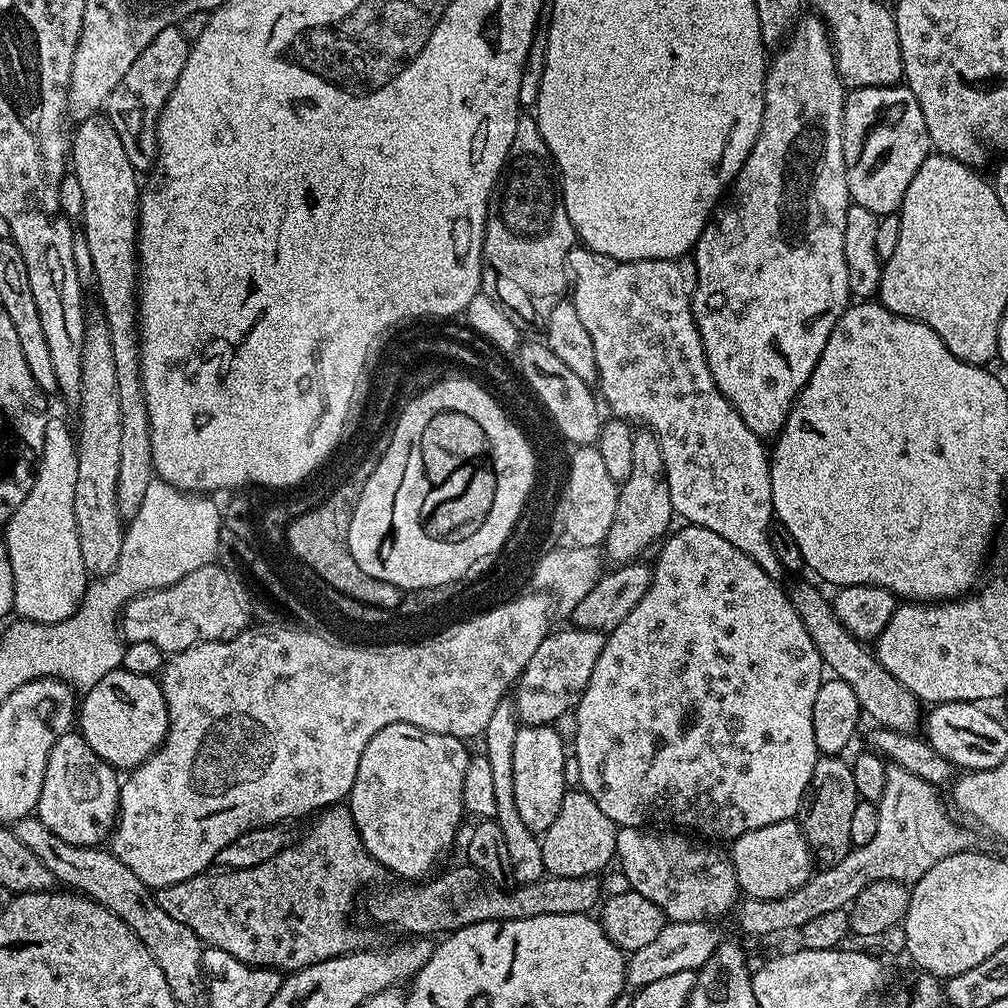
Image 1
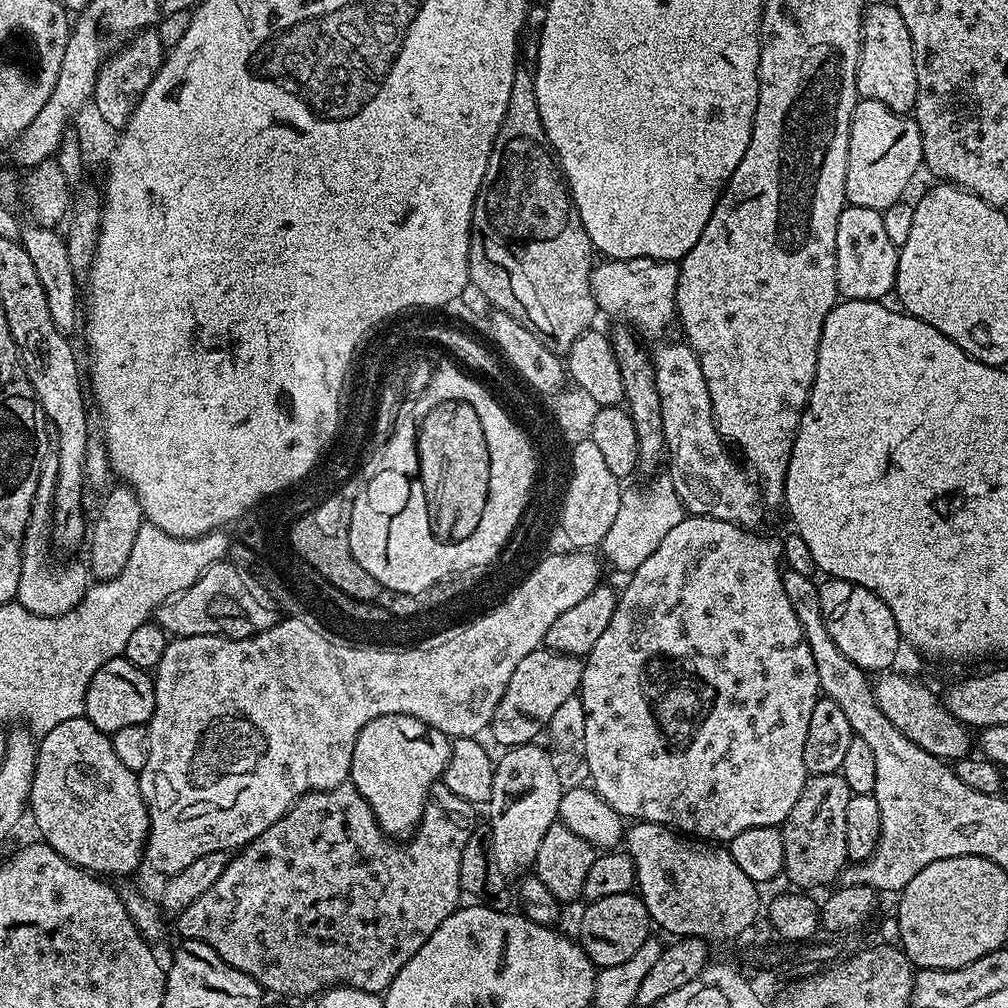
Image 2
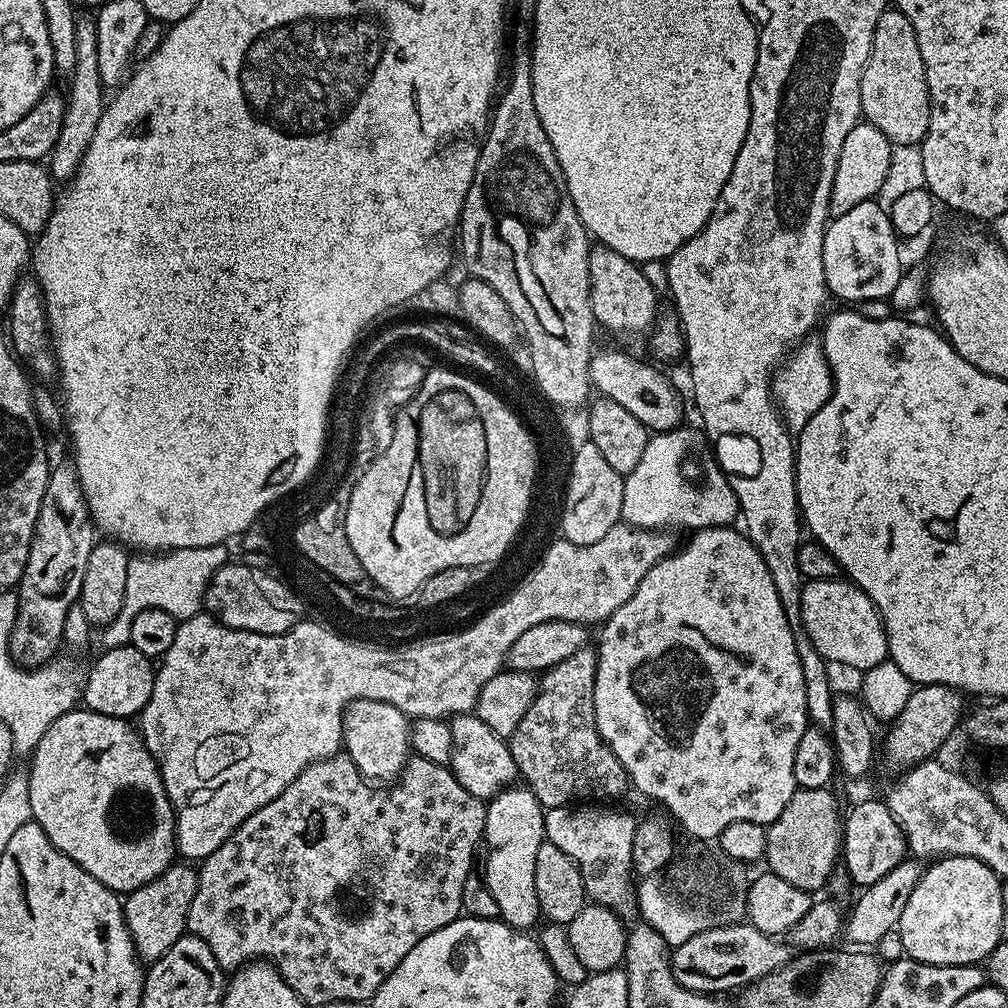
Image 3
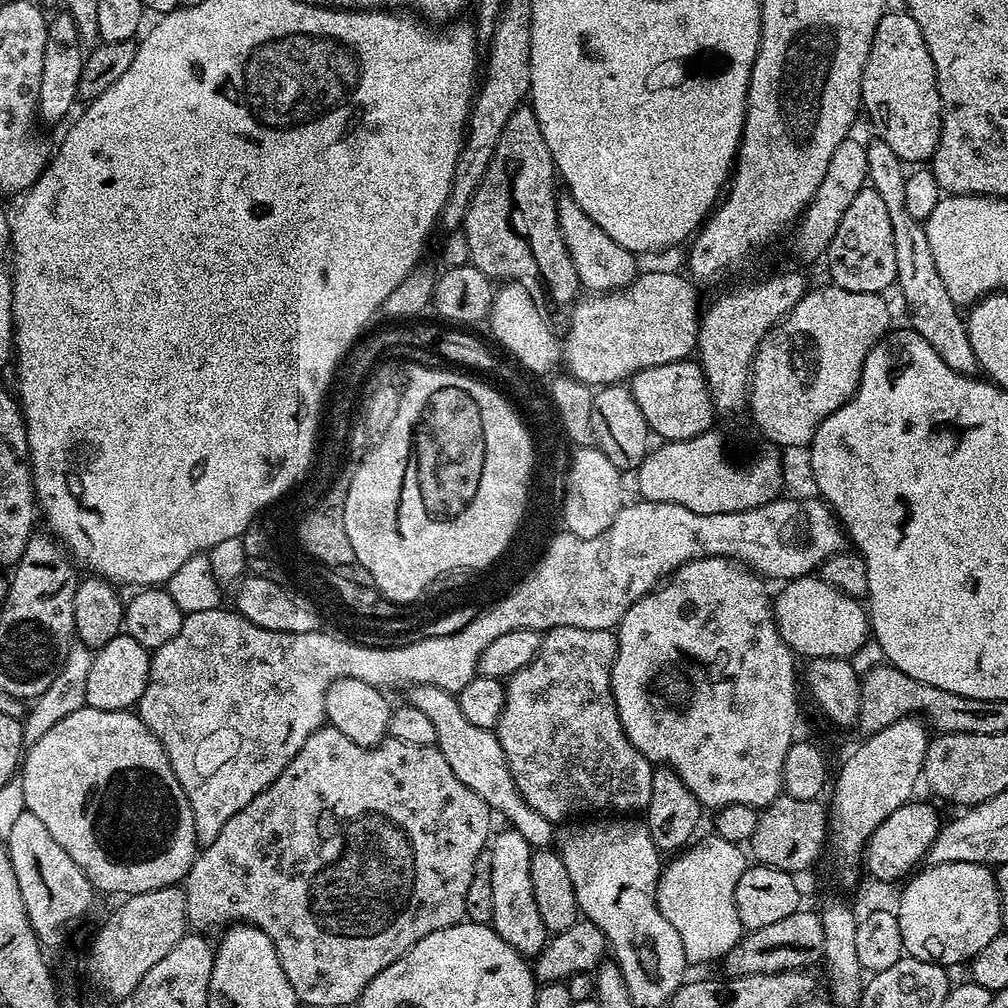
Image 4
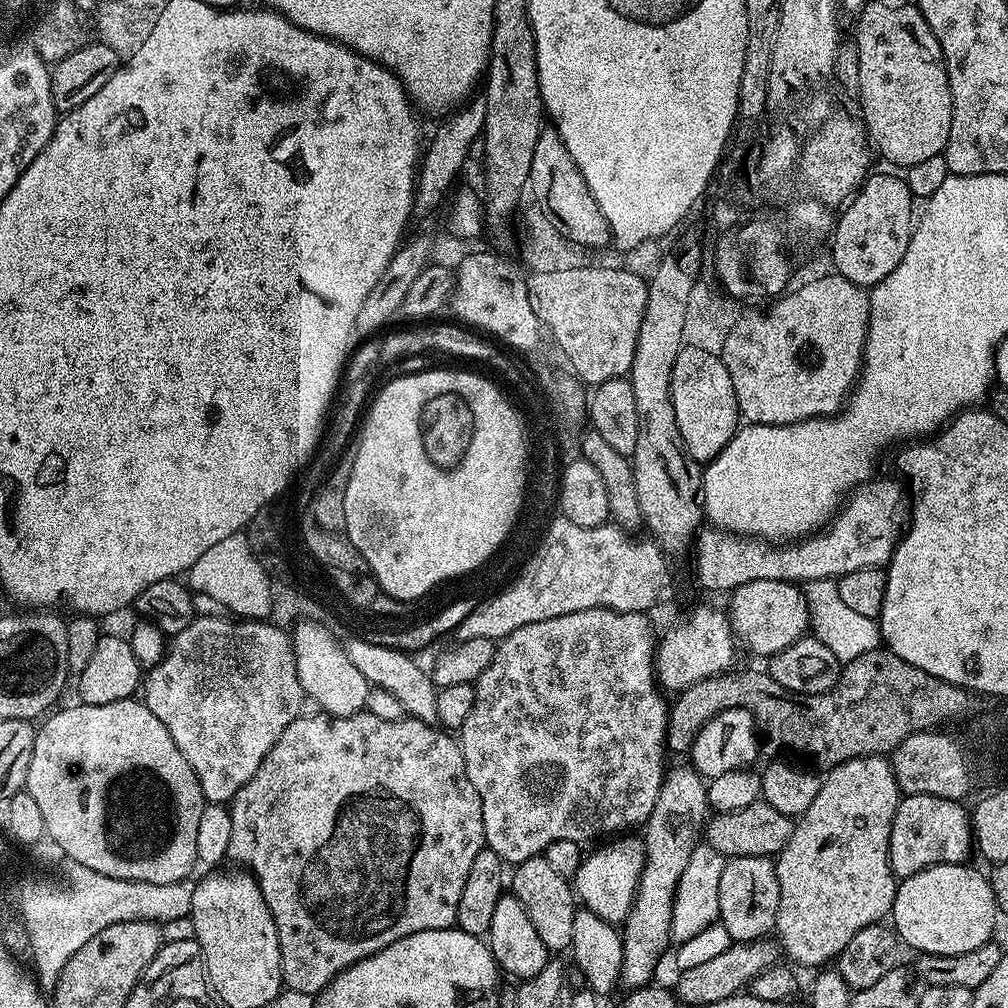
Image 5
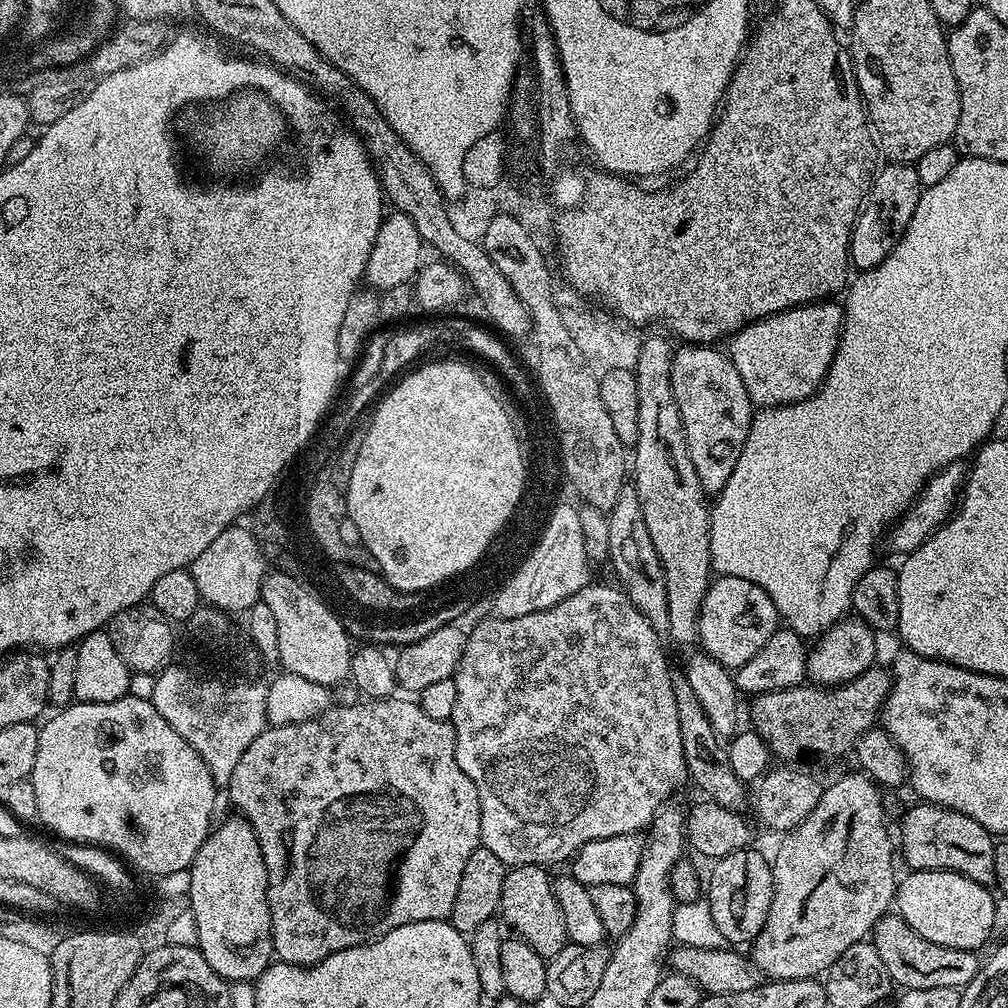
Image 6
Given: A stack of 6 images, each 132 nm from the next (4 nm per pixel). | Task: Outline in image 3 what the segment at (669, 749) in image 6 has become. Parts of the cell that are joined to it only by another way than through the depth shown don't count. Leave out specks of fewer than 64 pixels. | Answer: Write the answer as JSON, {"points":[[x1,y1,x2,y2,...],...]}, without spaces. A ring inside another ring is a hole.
{"points":[[592,646,578,650,578,654,570,654,570,658,548,669,539,677,538,691,530,710,526,710,526,718,518,722,518,730,514,730,510,738,516,771,522,780,524,776,523,783,531,789,545,809,572,806,580,801,604,802,607,801,604,800,607,796,620,796,624,791,629,791,630,781,622,762,614,758,596,729,592,701,595,677,596,649]]}

